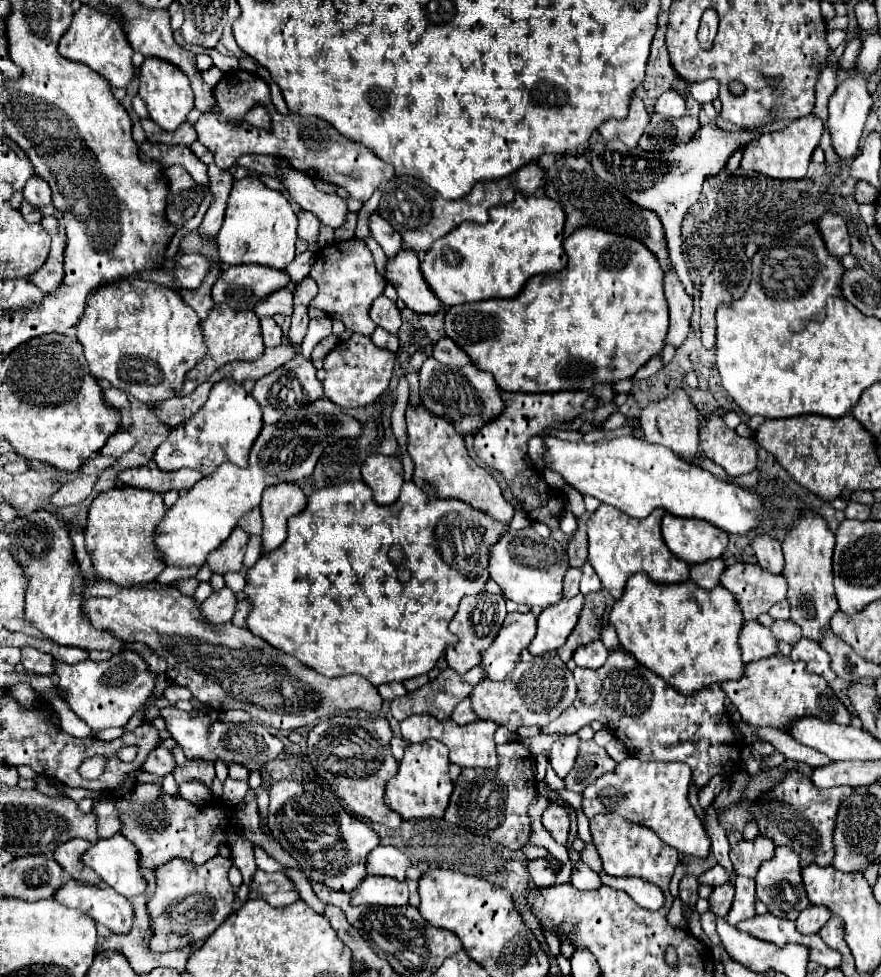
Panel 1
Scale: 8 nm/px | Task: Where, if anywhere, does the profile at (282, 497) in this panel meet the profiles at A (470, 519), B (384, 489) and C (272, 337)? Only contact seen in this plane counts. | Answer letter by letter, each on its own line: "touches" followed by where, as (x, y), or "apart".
A: touches (287, 529)
B: apart
C: apart

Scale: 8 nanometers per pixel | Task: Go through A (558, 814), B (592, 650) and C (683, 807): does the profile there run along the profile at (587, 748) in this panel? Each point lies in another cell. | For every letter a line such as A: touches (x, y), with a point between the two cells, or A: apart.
A: apart
B: apart
C: touches (598, 776)

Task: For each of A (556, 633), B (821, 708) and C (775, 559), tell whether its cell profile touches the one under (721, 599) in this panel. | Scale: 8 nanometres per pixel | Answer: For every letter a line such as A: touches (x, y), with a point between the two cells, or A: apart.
A: apart
B: touches (738, 678)
C: apart

